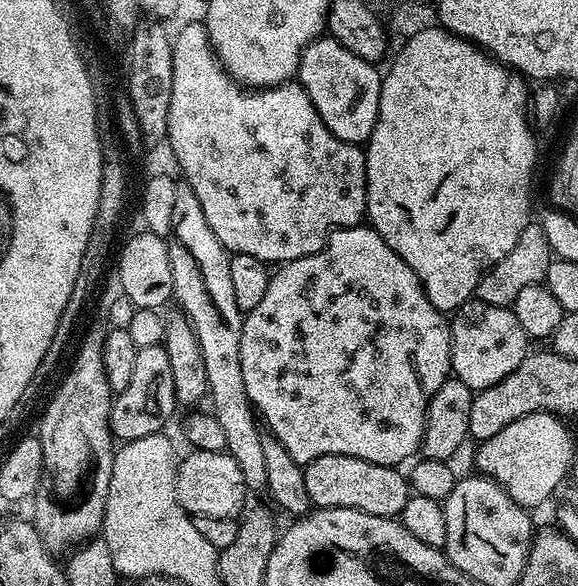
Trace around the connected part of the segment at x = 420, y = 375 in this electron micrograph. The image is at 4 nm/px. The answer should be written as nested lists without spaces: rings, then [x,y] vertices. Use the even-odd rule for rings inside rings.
[[[370,226],[336,228],[320,252],[286,261],[280,268],[283,269],[272,275],[265,298],[261,298],[253,311],[246,313],[240,336],[241,373],[245,390],[248,391],[251,407],[261,417],[262,423],[267,423],[266,431],[279,440],[285,450],[289,450],[294,460],[304,466],[313,458],[329,454],[345,454],[365,462],[392,466],[402,465],[402,460],[410,461],[420,451],[423,442],[427,403],[433,394],[437,394],[437,390],[441,390],[451,372],[451,326],[448,317],[436,310],[433,302],[429,302],[415,271]]]

